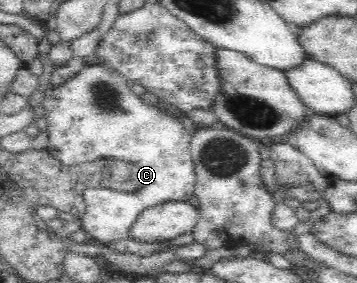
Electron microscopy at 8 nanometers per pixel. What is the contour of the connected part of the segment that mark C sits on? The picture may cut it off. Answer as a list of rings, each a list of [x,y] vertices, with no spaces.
[[[92,59],[87,65],[74,74],[74,76],[64,80],[62,84],[54,85],[49,82],[44,93],[45,98],[41,106],[42,109],[44,109],[43,117],[46,120],[46,133],[48,133],[48,146],[46,146],[45,149],[62,164],[74,168],[74,170],[72,170],[72,178],[74,178],[76,185],[80,185],[84,189],[83,197],[87,210],[82,218],[80,218],[79,223],[81,229],[85,230],[91,236],[92,240],[106,244],[111,244],[116,240],[128,240],[131,238],[130,229],[143,210],[170,200],[188,201],[188,198],[195,194],[196,173],[189,147],[192,136],[188,134],[180,117],[168,114],[168,112],[160,112],[158,108],[144,104],[142,98],[138,98],[130,89],[130,82],[128,82],[123,74]]]

